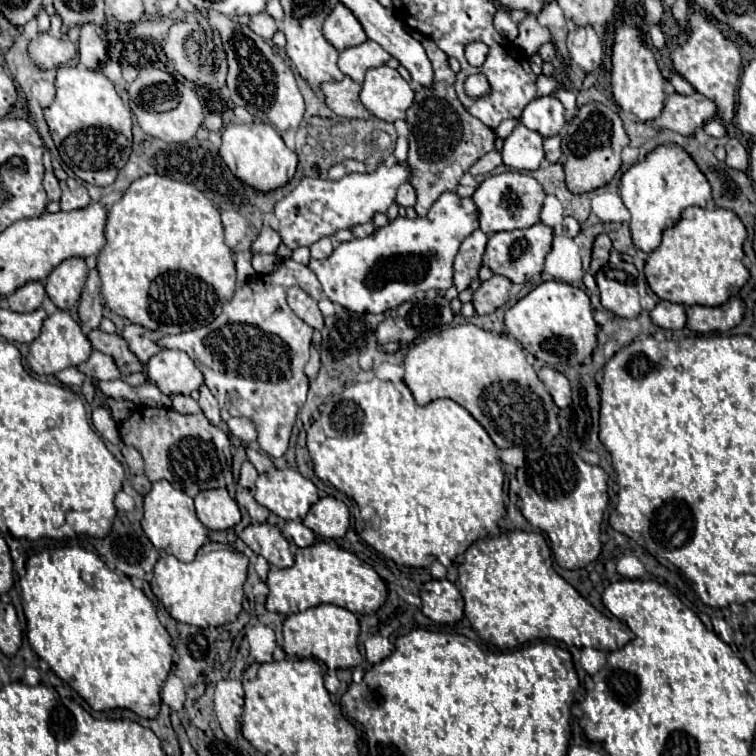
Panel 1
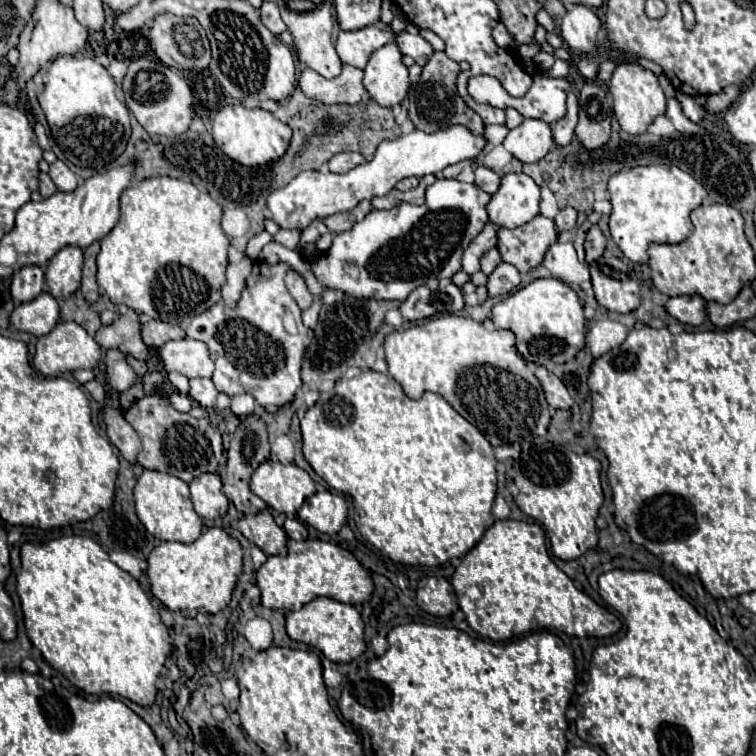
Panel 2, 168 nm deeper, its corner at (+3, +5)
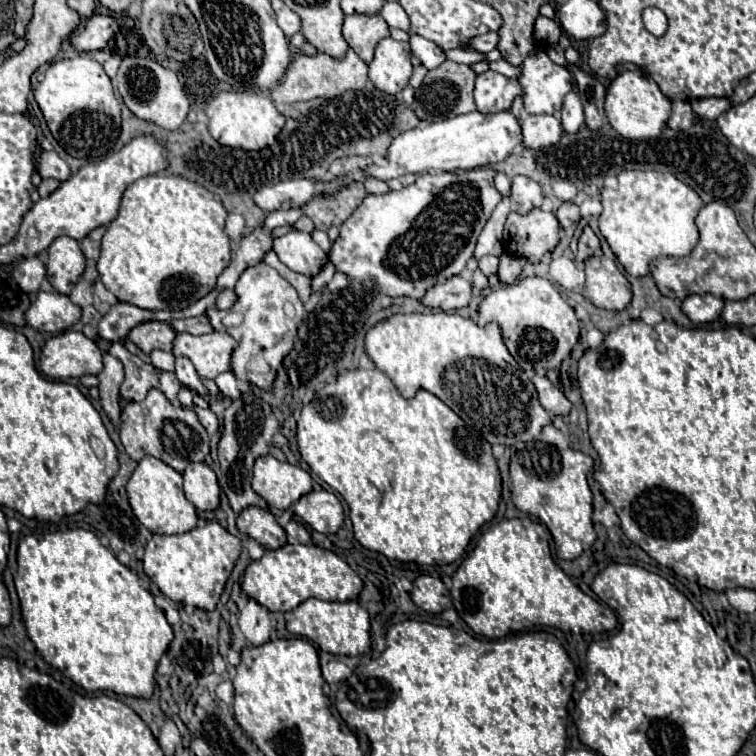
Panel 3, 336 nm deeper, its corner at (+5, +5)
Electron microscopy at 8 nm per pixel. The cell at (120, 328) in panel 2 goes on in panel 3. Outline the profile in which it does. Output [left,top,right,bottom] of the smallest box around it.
[127,322,175,354]

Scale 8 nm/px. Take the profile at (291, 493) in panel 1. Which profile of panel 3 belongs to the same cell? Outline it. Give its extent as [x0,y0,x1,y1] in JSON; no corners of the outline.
[253,456,311,508]

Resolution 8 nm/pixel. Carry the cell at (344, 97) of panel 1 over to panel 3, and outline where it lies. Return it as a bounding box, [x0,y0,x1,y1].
[271,48,367,104]

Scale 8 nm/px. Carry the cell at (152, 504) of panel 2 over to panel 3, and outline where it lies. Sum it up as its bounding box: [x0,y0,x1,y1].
[127,456,197,534]

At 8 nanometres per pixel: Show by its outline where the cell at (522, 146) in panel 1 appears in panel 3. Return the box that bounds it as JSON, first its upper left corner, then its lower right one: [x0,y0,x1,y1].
[521,114,563,148]

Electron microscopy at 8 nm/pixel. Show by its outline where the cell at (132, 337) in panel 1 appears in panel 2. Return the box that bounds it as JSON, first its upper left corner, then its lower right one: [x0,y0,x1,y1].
[141,320,185,350]

